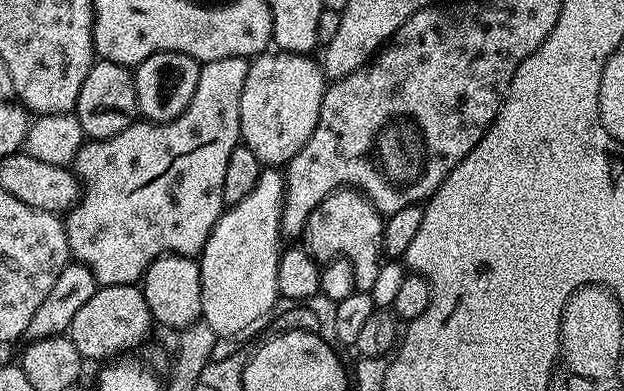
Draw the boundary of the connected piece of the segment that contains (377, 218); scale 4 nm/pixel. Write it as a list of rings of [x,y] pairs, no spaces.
[[[340,188],[332,196],[326,196],[309,214],[303,227],[301,244],[323,266],[327,266],[330,260],[335,260],[338,256],[344,256],[351,263],[354,287],[361,292],[370,292],[373,281],[377,279],[377,270],[385,260],[384,223],[384,217],[363,193],[356,192],[354,188]]]

